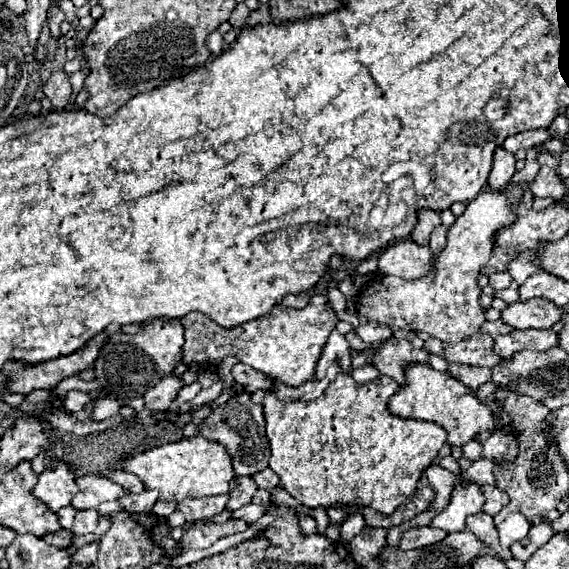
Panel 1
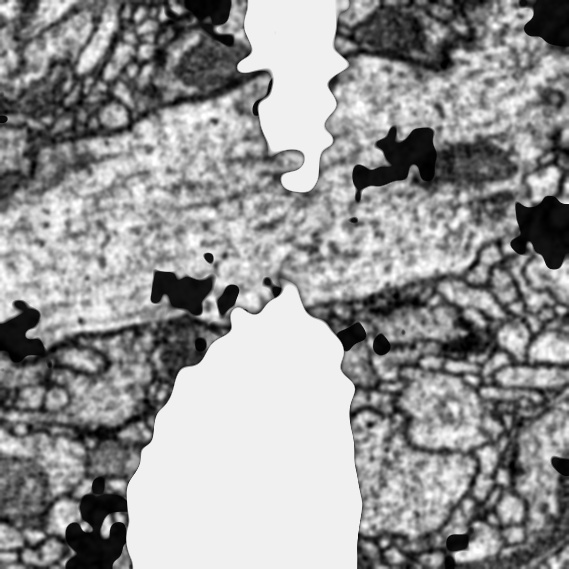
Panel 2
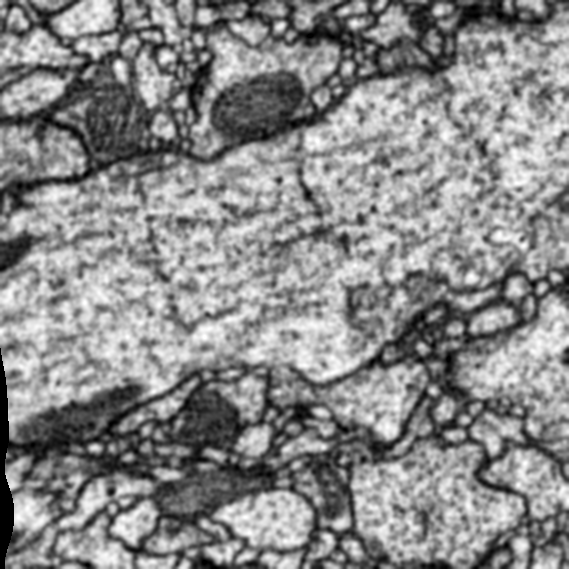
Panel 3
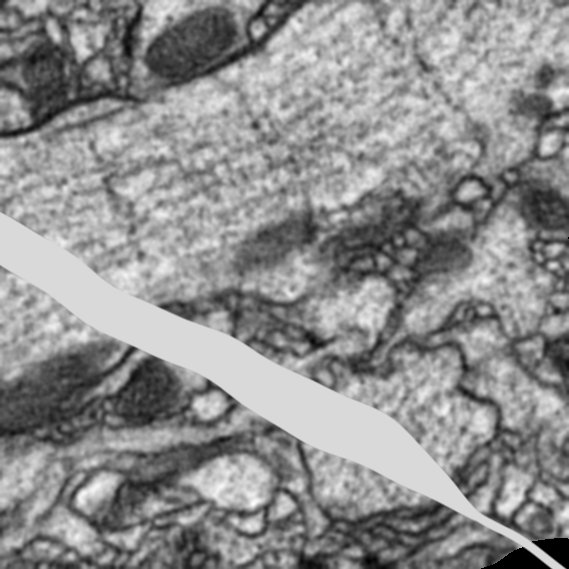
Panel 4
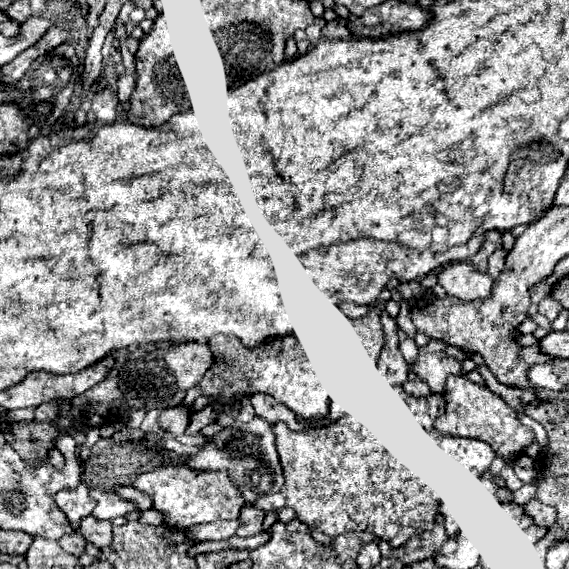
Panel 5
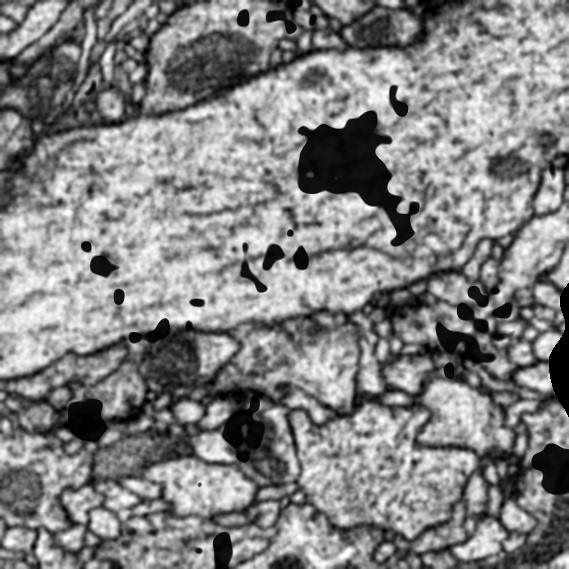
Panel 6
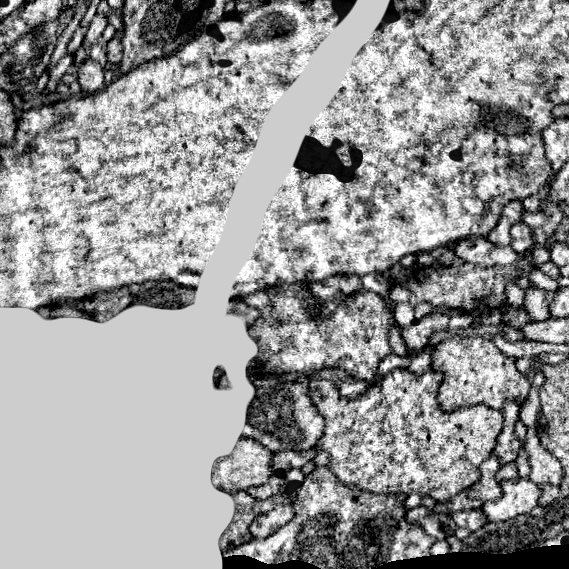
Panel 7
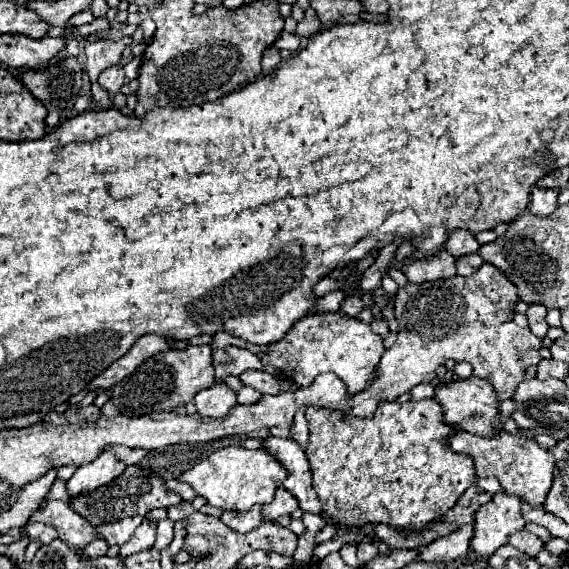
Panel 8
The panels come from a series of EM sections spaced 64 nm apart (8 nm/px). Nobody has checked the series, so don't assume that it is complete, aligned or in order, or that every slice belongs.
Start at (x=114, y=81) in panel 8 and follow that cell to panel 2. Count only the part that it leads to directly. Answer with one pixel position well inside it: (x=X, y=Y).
(x=114, y=117)

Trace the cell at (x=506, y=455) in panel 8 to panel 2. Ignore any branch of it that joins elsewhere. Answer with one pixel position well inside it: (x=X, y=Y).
(x=444, y=414)

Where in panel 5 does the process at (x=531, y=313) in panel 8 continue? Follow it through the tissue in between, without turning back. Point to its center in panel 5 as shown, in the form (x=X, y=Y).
(x=549, y=307)

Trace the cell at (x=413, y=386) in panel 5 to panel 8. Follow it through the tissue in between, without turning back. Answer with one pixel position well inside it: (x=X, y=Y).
(x=422, y=392)

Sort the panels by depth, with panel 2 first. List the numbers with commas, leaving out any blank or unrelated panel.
2, 7, 6, 5, 1, 3, 4, 8

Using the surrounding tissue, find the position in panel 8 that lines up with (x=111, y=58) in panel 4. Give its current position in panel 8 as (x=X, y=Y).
(x=124, y=72)

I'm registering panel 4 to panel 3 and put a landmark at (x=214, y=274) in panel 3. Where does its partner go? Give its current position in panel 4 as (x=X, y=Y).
(x=172, y=206)

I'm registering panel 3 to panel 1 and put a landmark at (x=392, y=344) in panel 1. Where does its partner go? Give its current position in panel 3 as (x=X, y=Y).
(x=479, y=410)

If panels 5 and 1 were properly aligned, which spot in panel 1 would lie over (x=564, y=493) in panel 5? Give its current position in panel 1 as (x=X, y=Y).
(x=514, y=472)

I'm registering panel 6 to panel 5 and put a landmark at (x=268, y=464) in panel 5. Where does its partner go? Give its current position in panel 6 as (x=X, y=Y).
(x=287, y=453)

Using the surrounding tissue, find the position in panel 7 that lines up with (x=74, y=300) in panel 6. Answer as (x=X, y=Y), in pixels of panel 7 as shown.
(x=50, y=263)

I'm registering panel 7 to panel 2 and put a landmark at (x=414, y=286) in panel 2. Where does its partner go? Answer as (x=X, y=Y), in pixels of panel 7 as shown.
(x=436, y=250)

